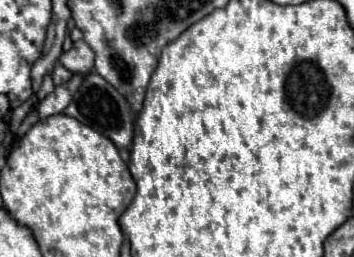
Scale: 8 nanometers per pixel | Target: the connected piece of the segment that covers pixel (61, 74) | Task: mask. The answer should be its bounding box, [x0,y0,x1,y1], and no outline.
[52,62,72,86]

